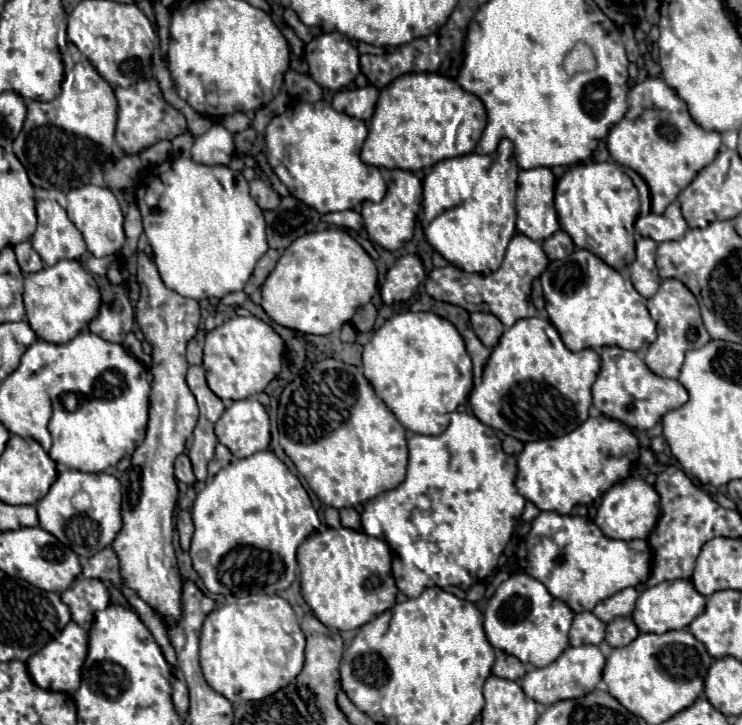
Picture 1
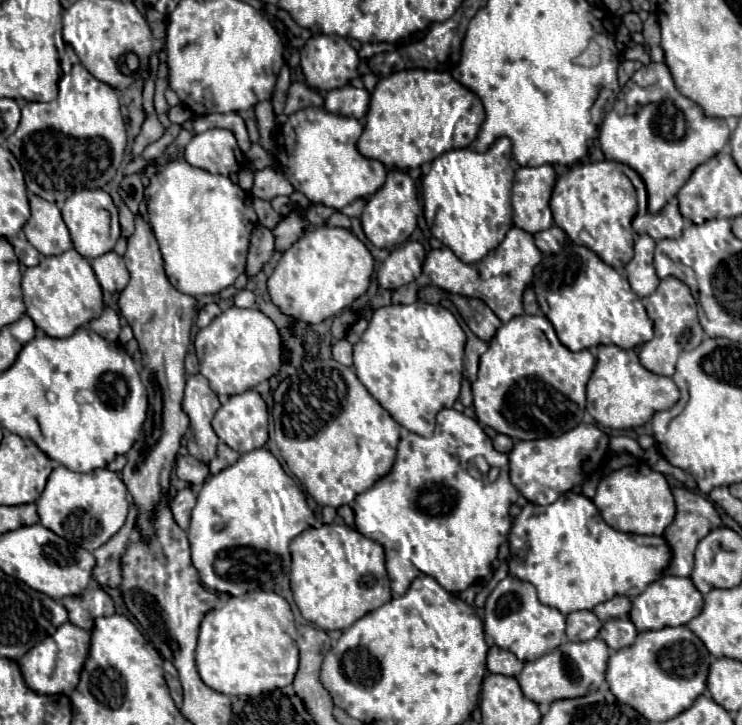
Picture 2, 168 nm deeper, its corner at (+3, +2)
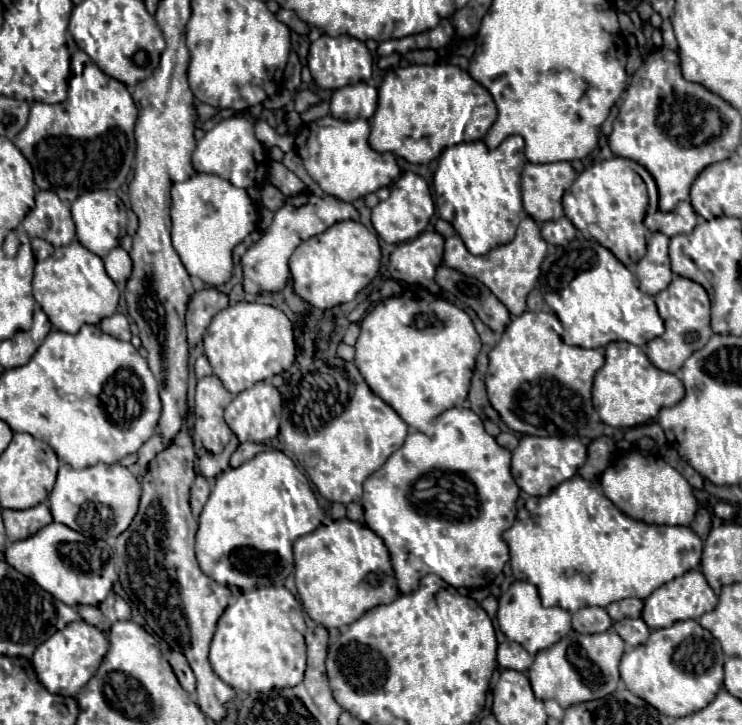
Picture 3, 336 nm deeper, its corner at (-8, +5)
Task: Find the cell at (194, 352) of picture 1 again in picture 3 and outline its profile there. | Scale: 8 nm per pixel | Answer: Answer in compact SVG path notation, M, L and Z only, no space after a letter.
M198 356L198 358L196 358L196 362L194 362L194 374L196 374L198 378L212 374L212 368L210 368L210 362L208 362L206 356Z

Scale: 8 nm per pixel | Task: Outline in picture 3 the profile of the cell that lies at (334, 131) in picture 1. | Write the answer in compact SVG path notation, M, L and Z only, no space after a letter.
M324 116L306 124L296 136L296 150L304 162L306 172L318 182L318 186L344 202L354 202L380 188L390 186L400 176L394 154L380 154L368 144L370 124L364 118L352 122L340 122L338 118Z

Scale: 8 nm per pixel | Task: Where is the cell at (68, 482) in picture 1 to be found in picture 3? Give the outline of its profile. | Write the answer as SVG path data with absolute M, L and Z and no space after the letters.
M62 464L54 490L50 494L50 512L54 522L60 522L84 536L106 540L110 536L120 536L132 522L140 502L140 482L122 464L96 464L90 468L72 468Z

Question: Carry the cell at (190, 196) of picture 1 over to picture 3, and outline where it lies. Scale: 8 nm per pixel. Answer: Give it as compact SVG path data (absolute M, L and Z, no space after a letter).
M194 172L188 180L172 184L170 190L170 219L172 230L172 244L174 250L178 252L184 268L188 270L190 276L200 278L208 286L222 286L232 278L232 250L244 242L248 234L256 230L258 222L258 208L250 200L244 188L232 186L228 180L216 176L216 174L206 174L206 172Z

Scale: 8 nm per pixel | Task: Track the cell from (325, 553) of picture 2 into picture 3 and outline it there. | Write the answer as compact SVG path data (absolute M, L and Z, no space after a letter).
M348 518L334 520L330 524L321 524L312 534L306 534L294 542L294 558L296 558L296 590L302 600L302 606L306 614L324 628L342 628L356 622L356 618L362 618L364 612L368 612L374 606L394 602L400 592L394 576L394 568L390 564L388 548L384 546L382 538L368 530L368 526L360 522L352 522Z

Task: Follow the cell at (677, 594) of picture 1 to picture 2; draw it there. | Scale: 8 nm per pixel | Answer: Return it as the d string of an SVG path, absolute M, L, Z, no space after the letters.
M667 575L667 587L663 587L659 581L655 581L639 597L633 599L631 621L639 631L675 627L675 625L689 623L693 617L697 617L701 613L701 609L703 609L703 595L695 589L691 579Z

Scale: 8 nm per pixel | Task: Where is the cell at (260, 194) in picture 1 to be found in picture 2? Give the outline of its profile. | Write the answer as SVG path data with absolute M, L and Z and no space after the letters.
M265 167L265 169L255 171L255 185L251 189L253 197L271 201L279 195L289 197L293 191L295 191L295 187L279 171L275 171L273 167Z

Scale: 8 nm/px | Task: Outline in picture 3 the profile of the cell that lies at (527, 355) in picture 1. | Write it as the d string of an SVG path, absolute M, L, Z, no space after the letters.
M526 310L524 314L512 318L502 334L502 340L490 352L490 366L486 372L488 398L492 408L500 414L502 422L514 432L532 436L576 436L594 412L592 380L596 370L604 364L604 354L602 350L568 346L559 333L561 329L562 324L555 314Z

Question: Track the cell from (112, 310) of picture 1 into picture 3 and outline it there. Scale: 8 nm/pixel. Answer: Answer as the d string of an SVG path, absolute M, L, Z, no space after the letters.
M114 314L110 318L104 318L100 322L100 328L106 334L112 334L114 338L120 338L122 341L130 341L132 333L130 331L130 323L124 314Z

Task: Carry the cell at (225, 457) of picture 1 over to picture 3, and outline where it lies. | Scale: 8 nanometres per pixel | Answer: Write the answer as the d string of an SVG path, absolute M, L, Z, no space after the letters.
M252 442L240 444L240 446L236 448L236 452L232 454L232 458L230 458L230 466L232 466L232 468L236 468L236 466L244 464L244 462L246 462L246 460L250 460L252 456L260 454L264 448L266 448L264 444L252 444Z

